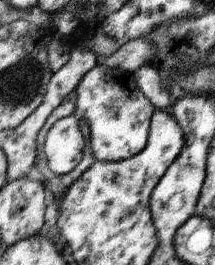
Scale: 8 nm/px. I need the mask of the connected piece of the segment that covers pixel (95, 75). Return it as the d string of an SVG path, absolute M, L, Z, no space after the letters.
M95 64L78 83L77 114L87 119L90 125L90 148L97 160L102 162L118 162L138 154L149 141L150 123L155 110L150 98L139 89L134 75L119 68Z

